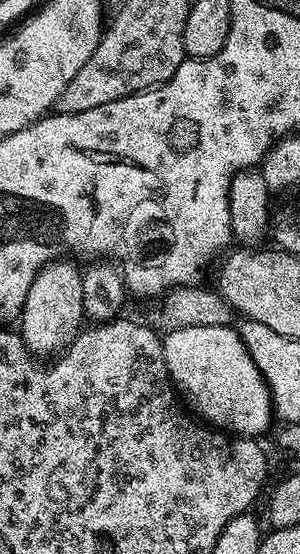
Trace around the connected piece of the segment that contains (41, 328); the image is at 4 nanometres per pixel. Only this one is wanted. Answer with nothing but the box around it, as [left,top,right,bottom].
[21,261,85,357]

